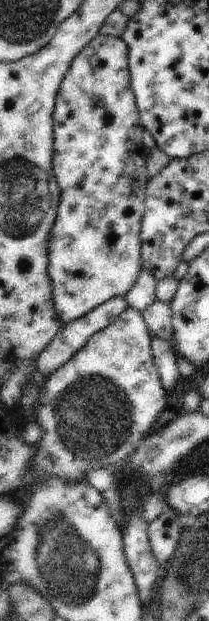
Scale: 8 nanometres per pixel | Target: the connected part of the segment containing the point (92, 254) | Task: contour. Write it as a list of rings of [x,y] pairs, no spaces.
[[[98,34],[73,59],[57,91],[52,114],[52,167],[61,192],[47,250],[52,301],[63,328],[109,299],[124,297],[143,266],[140,232],[150,179],[145,164],[149,149],[141,141],[144,128],[139,124],[140,114],[130,82],[127,43],[121,37]]]

